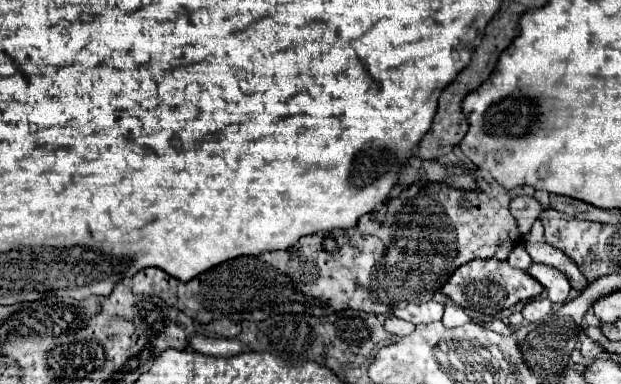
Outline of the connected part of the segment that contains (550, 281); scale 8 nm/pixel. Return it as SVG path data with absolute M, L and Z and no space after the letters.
M533 263L531 265L531 271L527 271L531 277L535 277L549 293L549 299L553 303L563 303L567 301L567 297L571 293L571 285L565 277L563 271L551 267L551 265L545 265L545 263Z

